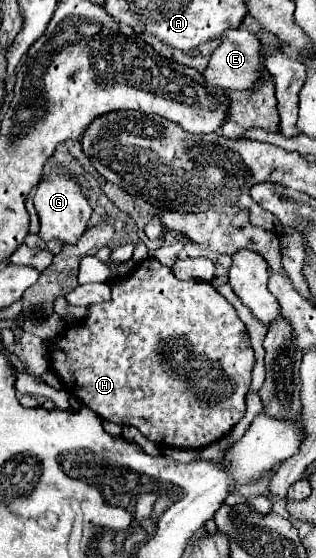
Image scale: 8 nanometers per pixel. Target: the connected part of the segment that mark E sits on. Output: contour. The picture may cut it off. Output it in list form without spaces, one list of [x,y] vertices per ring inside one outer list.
[[[245,28],[239,30],[227,30],[223,36],[219,36],[221,44],[213,50],[211,60],[207,68],[203,70],[203,76],[209,84],[219,88],[231,88],[231,90],[247,90],[247,86],[253,86],[253,82],[259,78],[259,54],[261,54],[261,42],[255,34],[247,32]]]

